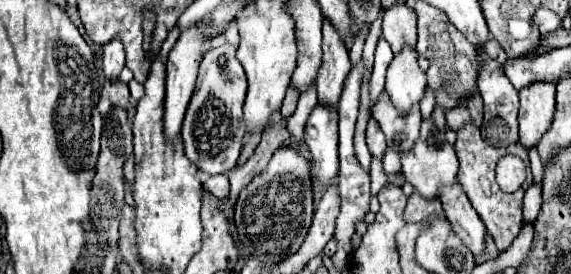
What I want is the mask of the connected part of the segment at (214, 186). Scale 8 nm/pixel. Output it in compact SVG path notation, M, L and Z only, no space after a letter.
M212 175L212 177L208 177L208 179L202 183L202 187L204 187L206 191L210 191L214 197L224 199L224 197L228 195L228 189L230 189L230 185L228 185L228 175Z

